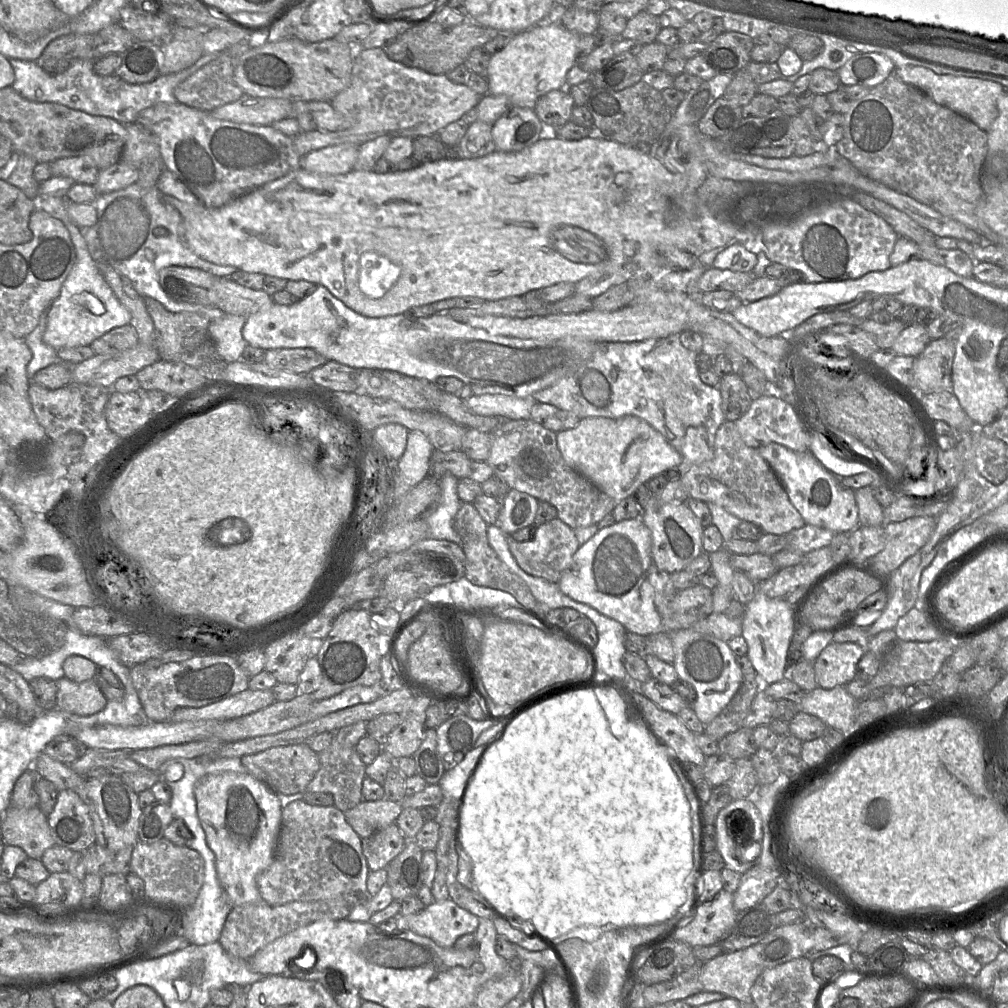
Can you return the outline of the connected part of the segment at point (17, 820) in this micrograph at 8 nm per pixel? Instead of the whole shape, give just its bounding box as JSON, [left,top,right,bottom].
[1,806,55,860]

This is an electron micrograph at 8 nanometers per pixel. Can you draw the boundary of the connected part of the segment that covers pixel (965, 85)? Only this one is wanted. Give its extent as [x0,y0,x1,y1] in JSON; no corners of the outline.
[894,66,1006,130]

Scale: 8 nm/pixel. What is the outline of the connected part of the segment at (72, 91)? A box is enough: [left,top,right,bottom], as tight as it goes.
[8,59,192,125]

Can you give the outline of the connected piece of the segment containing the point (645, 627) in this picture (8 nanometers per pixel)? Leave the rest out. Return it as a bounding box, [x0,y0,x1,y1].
[558,517,662,635]

